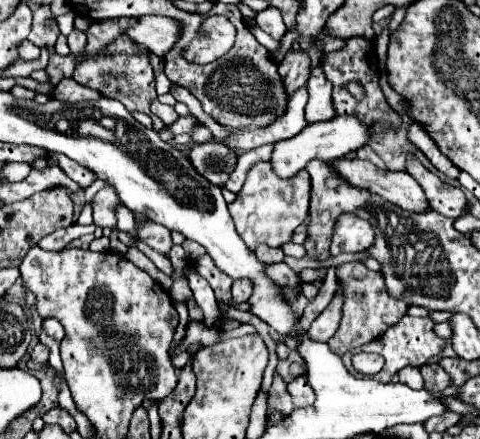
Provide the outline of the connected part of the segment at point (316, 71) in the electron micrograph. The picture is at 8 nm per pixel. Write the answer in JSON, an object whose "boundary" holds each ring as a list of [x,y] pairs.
{"boundary":[[[321,62],[311,70],[311,78],[307,82],[307,90],[309,90],[309,102],[305,108],[305,118],[307,124],[315,124],[315,122],[325,122],[331,120],[335,116],[335,108],[331,102],[331,82],[327,82]]]}

